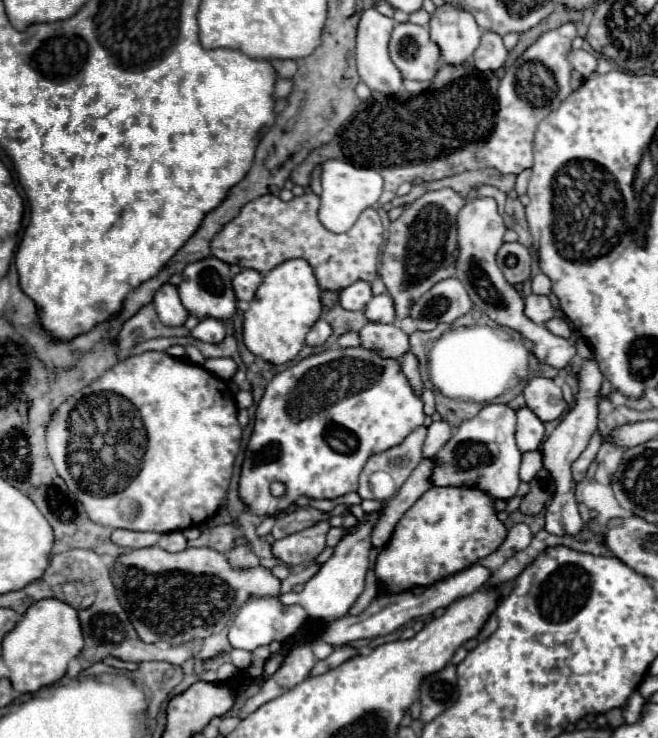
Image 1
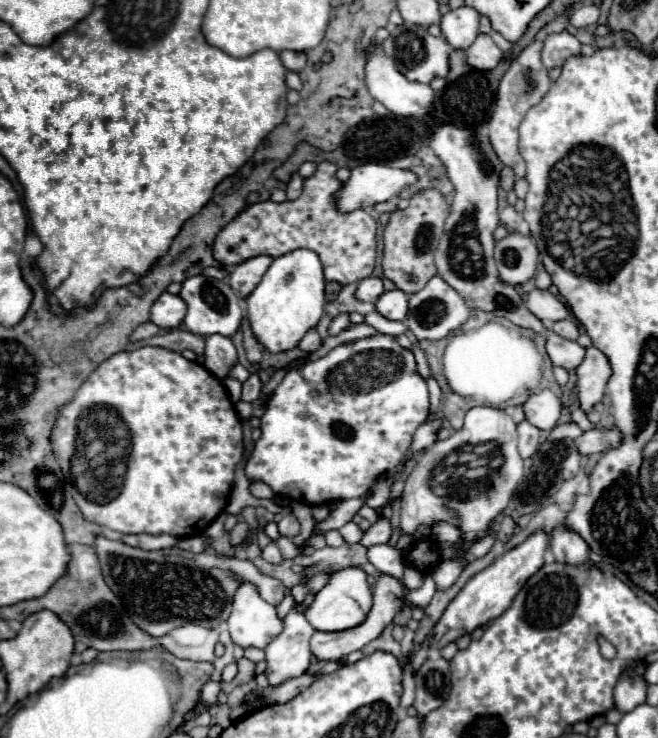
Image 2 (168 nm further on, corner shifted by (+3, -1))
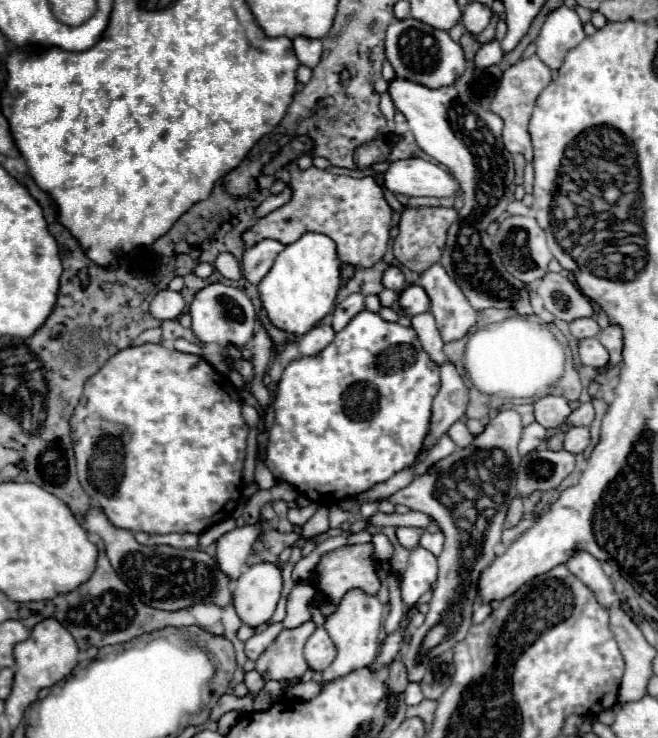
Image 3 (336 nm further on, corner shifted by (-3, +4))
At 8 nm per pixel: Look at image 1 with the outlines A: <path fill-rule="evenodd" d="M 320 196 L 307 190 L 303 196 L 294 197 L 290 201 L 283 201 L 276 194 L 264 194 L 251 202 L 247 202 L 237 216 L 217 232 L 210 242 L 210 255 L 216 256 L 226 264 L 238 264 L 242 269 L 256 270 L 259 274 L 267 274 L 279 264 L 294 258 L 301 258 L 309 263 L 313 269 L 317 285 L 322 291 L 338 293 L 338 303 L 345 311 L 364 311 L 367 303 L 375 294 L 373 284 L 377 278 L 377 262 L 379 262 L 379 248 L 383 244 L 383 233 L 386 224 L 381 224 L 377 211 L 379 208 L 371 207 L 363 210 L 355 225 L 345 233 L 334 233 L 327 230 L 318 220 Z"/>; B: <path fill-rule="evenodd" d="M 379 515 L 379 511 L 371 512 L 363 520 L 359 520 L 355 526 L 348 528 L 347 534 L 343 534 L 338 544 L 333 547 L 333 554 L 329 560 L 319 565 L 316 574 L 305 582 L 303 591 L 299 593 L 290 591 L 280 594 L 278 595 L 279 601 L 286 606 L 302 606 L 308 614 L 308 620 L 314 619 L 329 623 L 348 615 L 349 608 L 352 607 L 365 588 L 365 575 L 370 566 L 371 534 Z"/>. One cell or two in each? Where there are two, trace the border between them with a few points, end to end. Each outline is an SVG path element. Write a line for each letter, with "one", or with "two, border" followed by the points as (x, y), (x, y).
A: two, border (366, 282), (359, 279), (337, 292)
B: one

